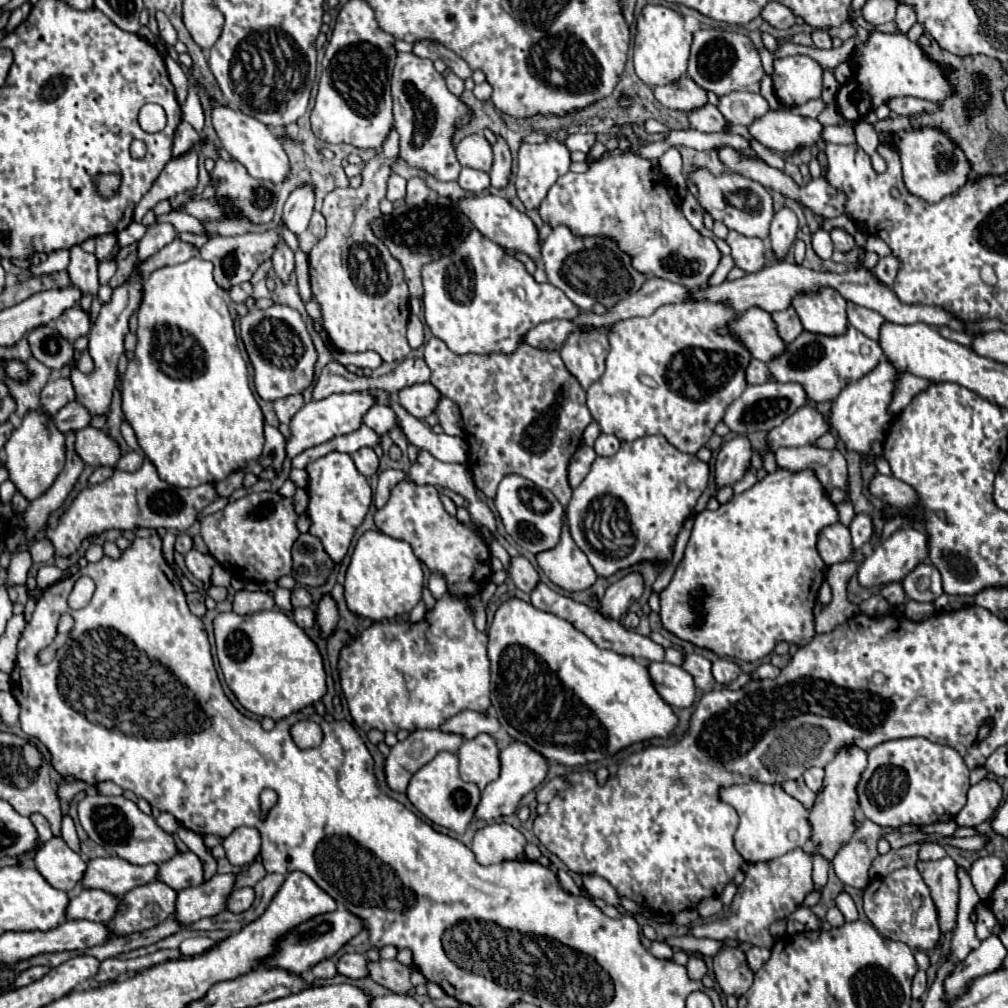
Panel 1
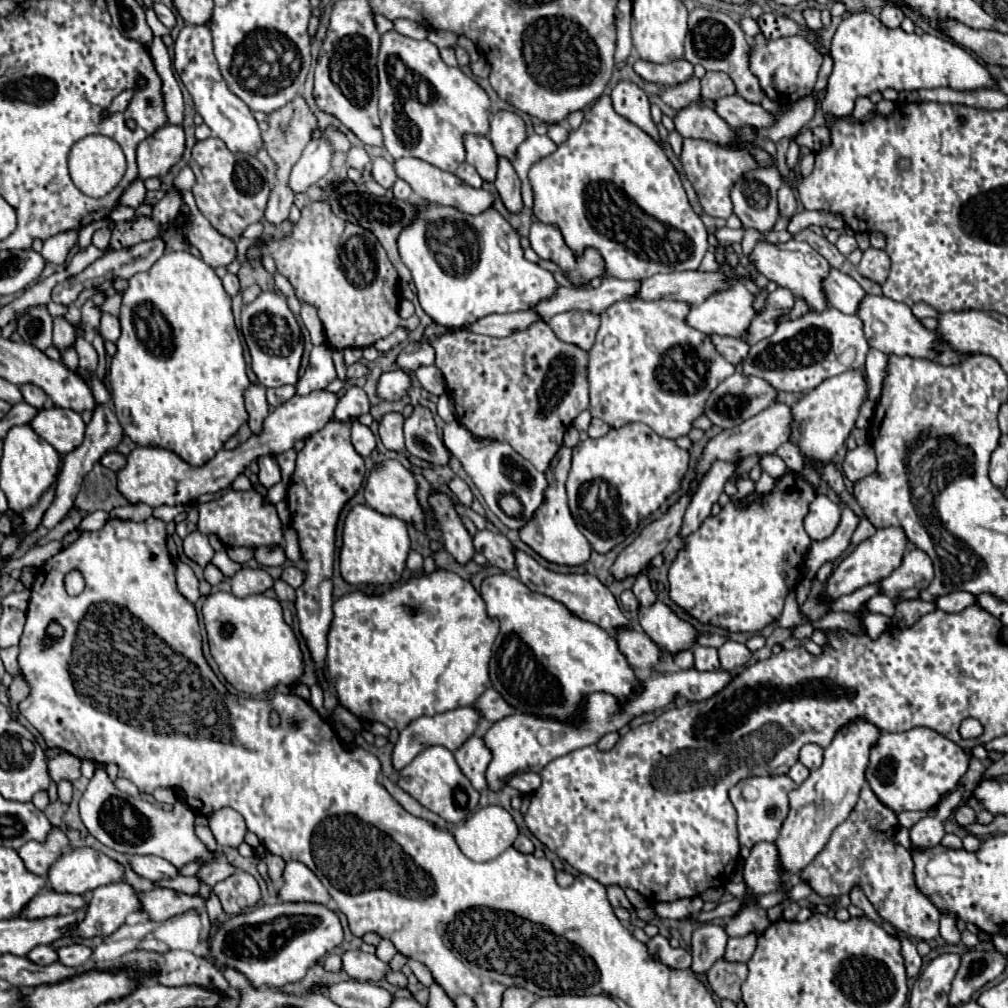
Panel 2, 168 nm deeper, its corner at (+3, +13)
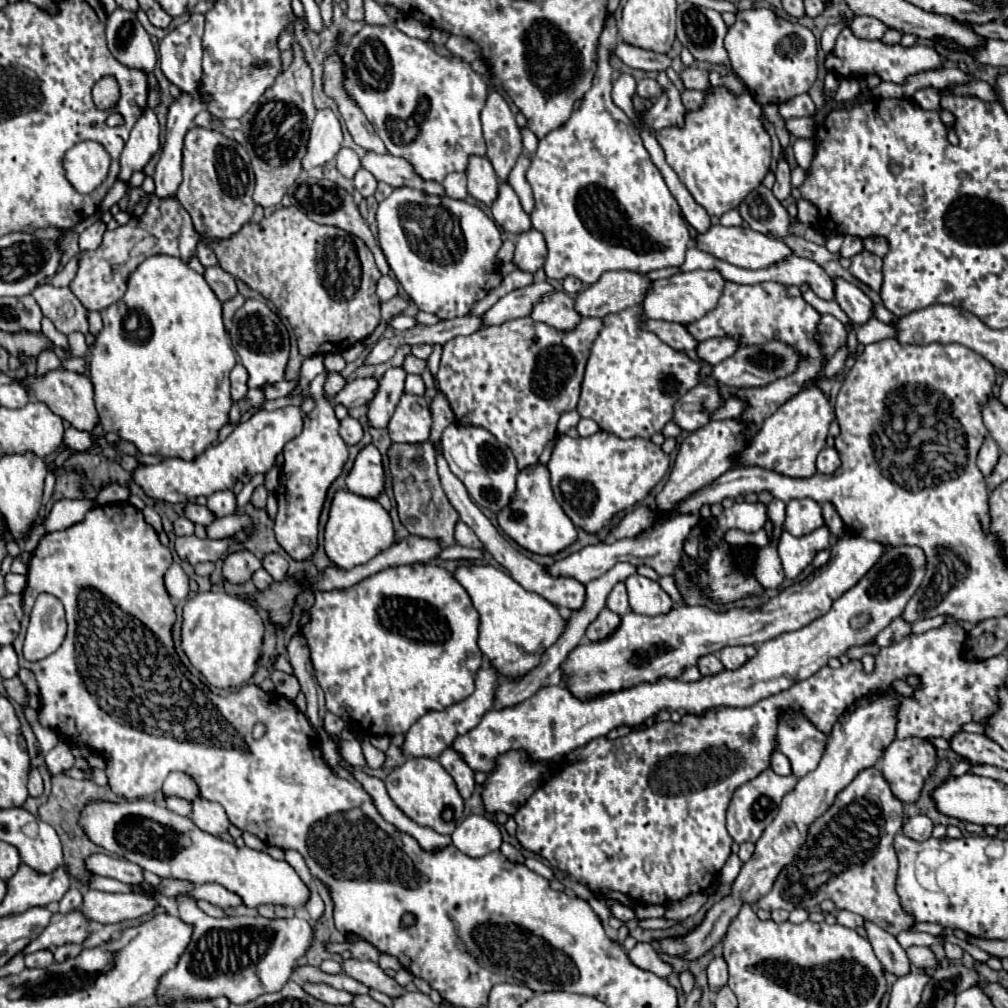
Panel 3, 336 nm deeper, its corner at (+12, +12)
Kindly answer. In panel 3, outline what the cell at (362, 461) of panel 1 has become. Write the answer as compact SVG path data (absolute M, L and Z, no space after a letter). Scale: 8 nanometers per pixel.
M346 416L342 422L340 422L340 436L346 444L356 444L360 442L362 438L362 426L358 420L354 420L352 416Z

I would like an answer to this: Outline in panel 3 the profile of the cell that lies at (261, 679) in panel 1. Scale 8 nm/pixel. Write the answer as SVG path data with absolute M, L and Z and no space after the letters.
M198 592L182 608L182 650L190 664L218 688L240 688L248 682L258 668L264 632L260 612L226 592Z

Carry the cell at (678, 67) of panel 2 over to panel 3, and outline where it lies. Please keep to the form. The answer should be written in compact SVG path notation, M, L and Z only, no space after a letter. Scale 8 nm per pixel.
M626 42L616 44L614 54L618 58L622 58L624 64L628 64L630 68L638 68L638 70L662 72L670 66L670 58L666 54L656 54L656 52L650 52L650 50L642 50L642 48L630 46Z

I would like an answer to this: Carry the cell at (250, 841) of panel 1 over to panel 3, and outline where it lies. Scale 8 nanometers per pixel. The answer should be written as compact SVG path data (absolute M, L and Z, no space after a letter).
M194 798L192 800L192 822L204 830L204 832L210 832L214 836L220 836L228 830L230 826L230 820L224 812L224 808L216 802L208 802L204 798Z

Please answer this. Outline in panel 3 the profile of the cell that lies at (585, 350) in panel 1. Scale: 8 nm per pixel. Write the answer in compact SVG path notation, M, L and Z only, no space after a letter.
M552 290L550 294L544 294L530 312L532 320L544 322L558 330L572 330L582 318L574 310L574 298L566 292Z

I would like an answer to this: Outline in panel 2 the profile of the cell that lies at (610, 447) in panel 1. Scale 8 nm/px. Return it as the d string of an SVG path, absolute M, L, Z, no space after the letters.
M593 419L591 425L589 425L589 429L587 429L589 437L603 437L603 435L607 435L609 431L611 431L611 427L609 427L607 423L603 423L601 419Z

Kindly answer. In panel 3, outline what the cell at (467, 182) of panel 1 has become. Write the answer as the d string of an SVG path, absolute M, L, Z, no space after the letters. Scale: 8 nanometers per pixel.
M452 172L452 174L448 174L444 178L442 186L444 186L448 198L464 200L468 196L468 190L466 190L466 174L464 172Z

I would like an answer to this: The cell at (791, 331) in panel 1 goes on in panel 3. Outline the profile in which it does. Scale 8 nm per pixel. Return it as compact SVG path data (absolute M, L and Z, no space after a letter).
M710 338L710 340L704 340L702 346L698 346L696 354L702 362L714 366L714 364L730 358L736 350L738 350L736 338Z

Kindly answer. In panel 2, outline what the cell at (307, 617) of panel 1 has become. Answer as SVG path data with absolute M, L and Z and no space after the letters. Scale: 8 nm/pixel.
M281 579L275 581L275 593L277 593L277 597L279 597L281 601L295 601L295 589L289 587L289 585L287 585L285 581L281 581Z

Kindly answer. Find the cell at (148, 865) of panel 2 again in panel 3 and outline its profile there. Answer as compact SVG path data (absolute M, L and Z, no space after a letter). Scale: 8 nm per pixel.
M92 854L90 858L86 858L84 868L94 876L106 876L106 878L114 878L126 884L136 884L144 880L142 868L138 864L128 862L124 858L108 856L108 854Z

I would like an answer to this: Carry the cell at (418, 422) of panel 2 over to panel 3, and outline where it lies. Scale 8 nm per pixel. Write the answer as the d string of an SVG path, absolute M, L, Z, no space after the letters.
M404 394L388 424L388 432L392 442L428 442L430 424L430 408L424 396Z

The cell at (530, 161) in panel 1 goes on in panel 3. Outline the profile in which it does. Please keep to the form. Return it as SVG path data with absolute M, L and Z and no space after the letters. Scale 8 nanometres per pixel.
M524 152L524 154L518 158L514 170L510 172L508 182L510 182L510 186L514 188L514 192L518 194L524 212L526 212L526 214L532 214L532 210L534 210L534 198L532 198L532 188L530 188L530 184L528 184L528 180L526 180L526 170L528 170L528 166L530 166L530 154Z

